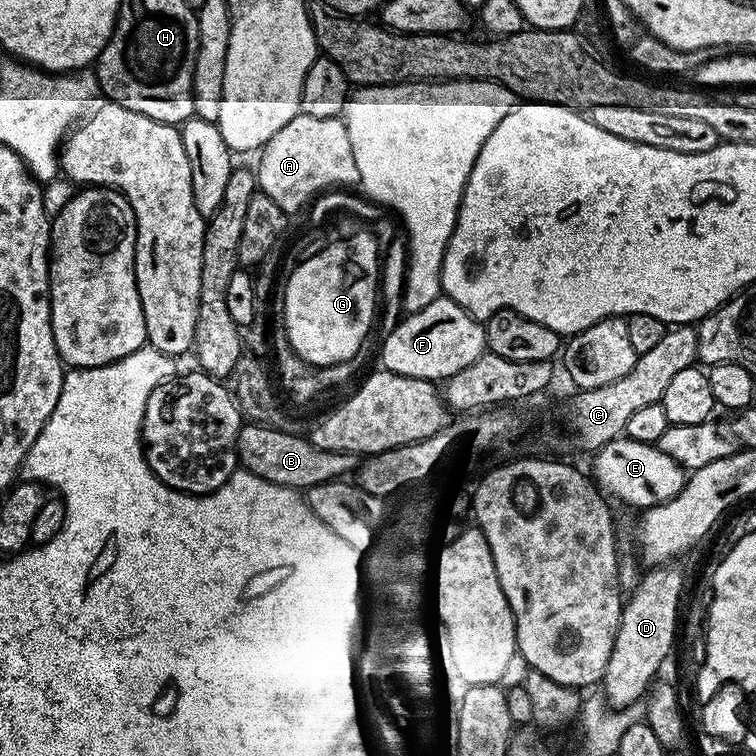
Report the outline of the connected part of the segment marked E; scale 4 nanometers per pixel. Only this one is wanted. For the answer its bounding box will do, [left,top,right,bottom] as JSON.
[590,438,686,510]

